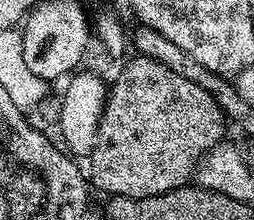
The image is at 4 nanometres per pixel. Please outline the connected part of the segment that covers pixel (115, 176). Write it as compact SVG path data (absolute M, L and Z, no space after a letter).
M133 56L108 87L103 116L99 120L99 132L95 136L93 150L87 156L87 177L105 196L118 194L142 198L178 190L181 186L190 185L201 157L211 148L222 145L224 138L221 137L225 134L225 126L227 127L225 114L211 92L179 76L179 72L171 72L171 68L165 64Z

